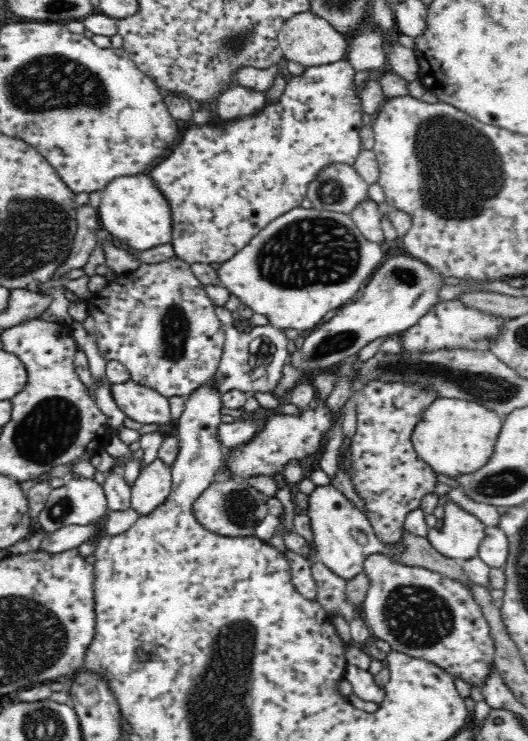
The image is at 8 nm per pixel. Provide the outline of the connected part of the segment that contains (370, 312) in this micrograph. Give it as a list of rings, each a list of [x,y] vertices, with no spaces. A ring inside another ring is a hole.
[[[408,254],[394,255],[387,258],[368,278],[368,284],[364,286],[364,292],[358,302],[341,307],[329,322],[323,322],[312,332],[306,334],[305,339],[300,339],[297,344],[297,351],[289,355],[288,363],[294,363],[296,367],[302,367],[306,371],[332,366],[337,362],[344,362],[344,358],[358,354],[364,346],[378,338],[391,338],[394,334],[401,334],[414,324],[420,322],[428,311],[432,311],[440,302],[440,290],[444,288],[444,275],[437,269],[426,264],[422,260]]]

